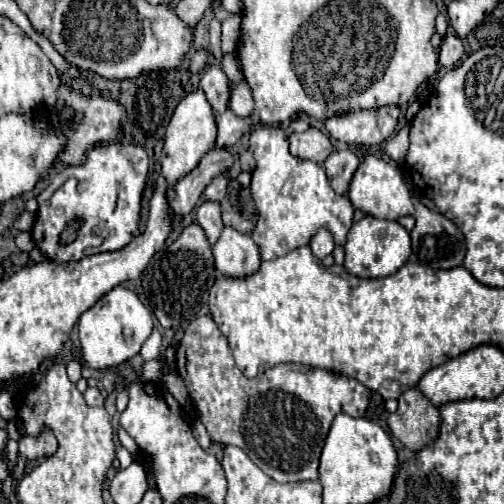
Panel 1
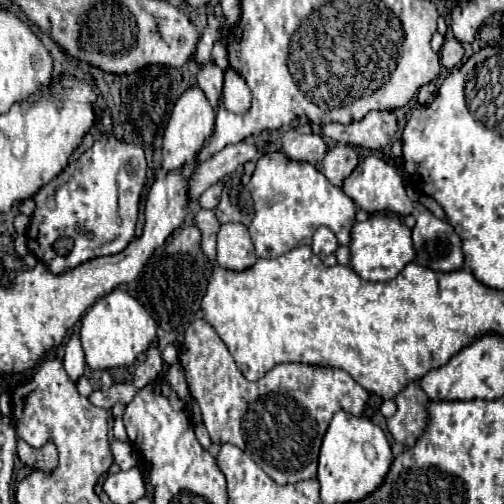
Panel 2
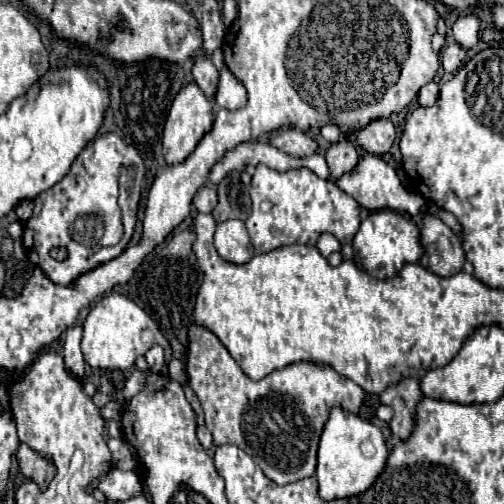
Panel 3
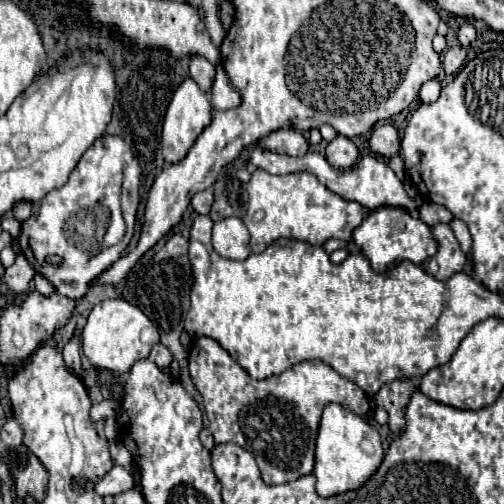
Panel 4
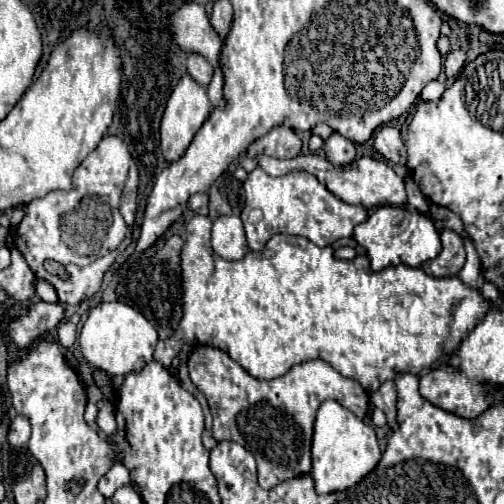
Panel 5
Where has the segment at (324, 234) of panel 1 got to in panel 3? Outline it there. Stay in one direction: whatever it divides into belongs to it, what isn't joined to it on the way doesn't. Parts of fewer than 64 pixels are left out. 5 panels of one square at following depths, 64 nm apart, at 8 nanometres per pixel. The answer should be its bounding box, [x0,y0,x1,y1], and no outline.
[316,236,340,258]

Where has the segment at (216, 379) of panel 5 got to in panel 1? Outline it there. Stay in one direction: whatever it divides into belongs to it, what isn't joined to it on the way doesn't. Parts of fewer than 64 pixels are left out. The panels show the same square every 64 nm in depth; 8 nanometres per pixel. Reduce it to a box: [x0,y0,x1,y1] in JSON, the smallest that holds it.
[176,316,372,482]

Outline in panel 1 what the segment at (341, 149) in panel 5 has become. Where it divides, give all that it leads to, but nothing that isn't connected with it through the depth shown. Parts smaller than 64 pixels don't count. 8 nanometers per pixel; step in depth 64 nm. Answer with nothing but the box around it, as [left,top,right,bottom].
[324,150,358,194]

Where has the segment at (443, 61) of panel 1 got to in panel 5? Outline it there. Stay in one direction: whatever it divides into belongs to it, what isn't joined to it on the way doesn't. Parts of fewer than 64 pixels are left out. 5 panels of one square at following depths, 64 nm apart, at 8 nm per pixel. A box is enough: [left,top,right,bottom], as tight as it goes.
[444,48,466,82]

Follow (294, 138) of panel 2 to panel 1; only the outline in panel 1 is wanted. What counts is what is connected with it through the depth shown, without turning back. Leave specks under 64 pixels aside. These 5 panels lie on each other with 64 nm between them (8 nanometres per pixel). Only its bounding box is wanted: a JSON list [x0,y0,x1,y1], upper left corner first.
[288,128,334,164]

